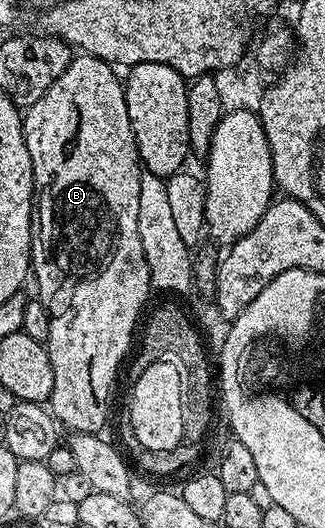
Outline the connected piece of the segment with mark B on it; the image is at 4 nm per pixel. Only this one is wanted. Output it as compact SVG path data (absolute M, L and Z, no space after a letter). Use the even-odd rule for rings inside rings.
M78 53L71 58L68 69L52 81L48 93L40 97L40 101L33 103L31 107L25 108L22 120L22 132L24 141L28 145L28 153L32 157L32 169L34 170L34 189L38 196L36 199L36 230L32 235L32 246L30 258L32 260L32 279L38 282L37 298L46 307L50 314L50 332L45 341L45 349L50 354L52 361L52 393L48 400L49 410L55 420L67 432L77 433L89 431L91 433L101 432L106 418L110 415L110 394L114 391L114 378L118 375L118 366L122 358L131 350L130 338L135 338L136 328L139 326L138 314L146 303L146 298L152 295L150 286L150 274L148 273L148 261L144 257L144 245L140 245L140 233L138 222L140 221L140 177L143 168L140 166L136 141L132 133L132 125L128 117L128 105L126 104L126 89L123 80L118 79L119 72L111 64L103 59L97 59L95 55Z

